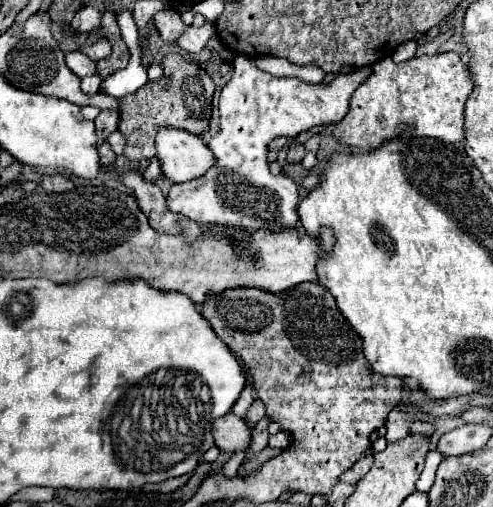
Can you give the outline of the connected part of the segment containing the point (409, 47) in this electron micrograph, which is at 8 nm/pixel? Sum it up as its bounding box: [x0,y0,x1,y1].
[392,41,416,63]

